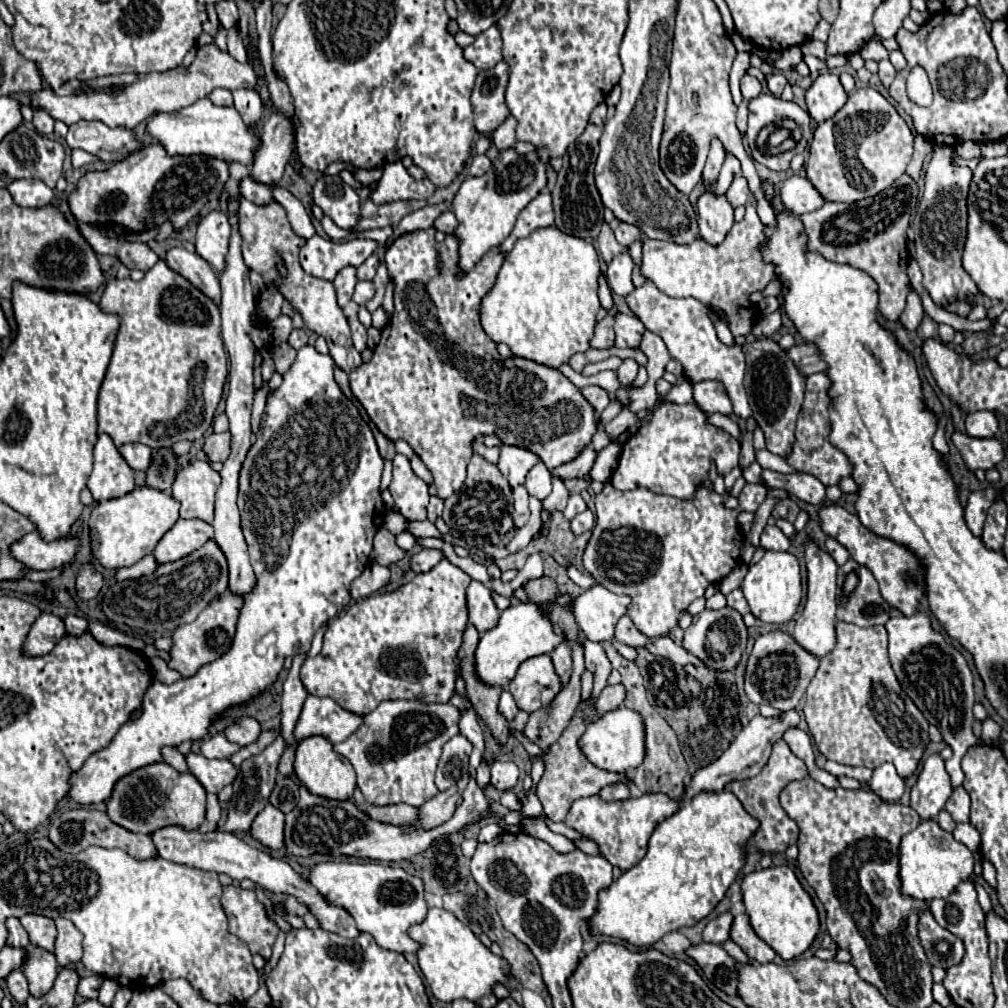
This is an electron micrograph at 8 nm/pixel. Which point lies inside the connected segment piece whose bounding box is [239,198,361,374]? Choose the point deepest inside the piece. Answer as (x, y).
(270, 246)

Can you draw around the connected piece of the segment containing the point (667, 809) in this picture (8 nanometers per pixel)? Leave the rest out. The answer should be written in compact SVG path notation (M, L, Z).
M643 794L641 798L627 798L619 802L605 802L601 796L589 796L575 800L565 816L565 824L577 830L581 836L597 842L599 854L621 870L629 870L647 852L647 842L661 820L677 812L677 802L665 794Z

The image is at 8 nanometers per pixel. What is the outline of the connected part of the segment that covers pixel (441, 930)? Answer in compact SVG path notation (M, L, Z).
M429 908L425 922L411 926L409 936L421 944L417 952L421 972L431 986L431 992L441 1002L453 1002L467 998L471 1002L481 1000L493 992L493 986L509 980L509 964L503 956L495 956L483 942L465 926L457 916L445 908Z

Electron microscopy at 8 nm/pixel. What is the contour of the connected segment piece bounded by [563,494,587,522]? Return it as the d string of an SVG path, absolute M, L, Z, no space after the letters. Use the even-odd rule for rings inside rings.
M573 494L573 496L569 496L569 504L563 510L563 516L565 516L567 522L571 522L579 512L585 512L585 510L587 510L587 506L585 506L583 498L579 494Z

